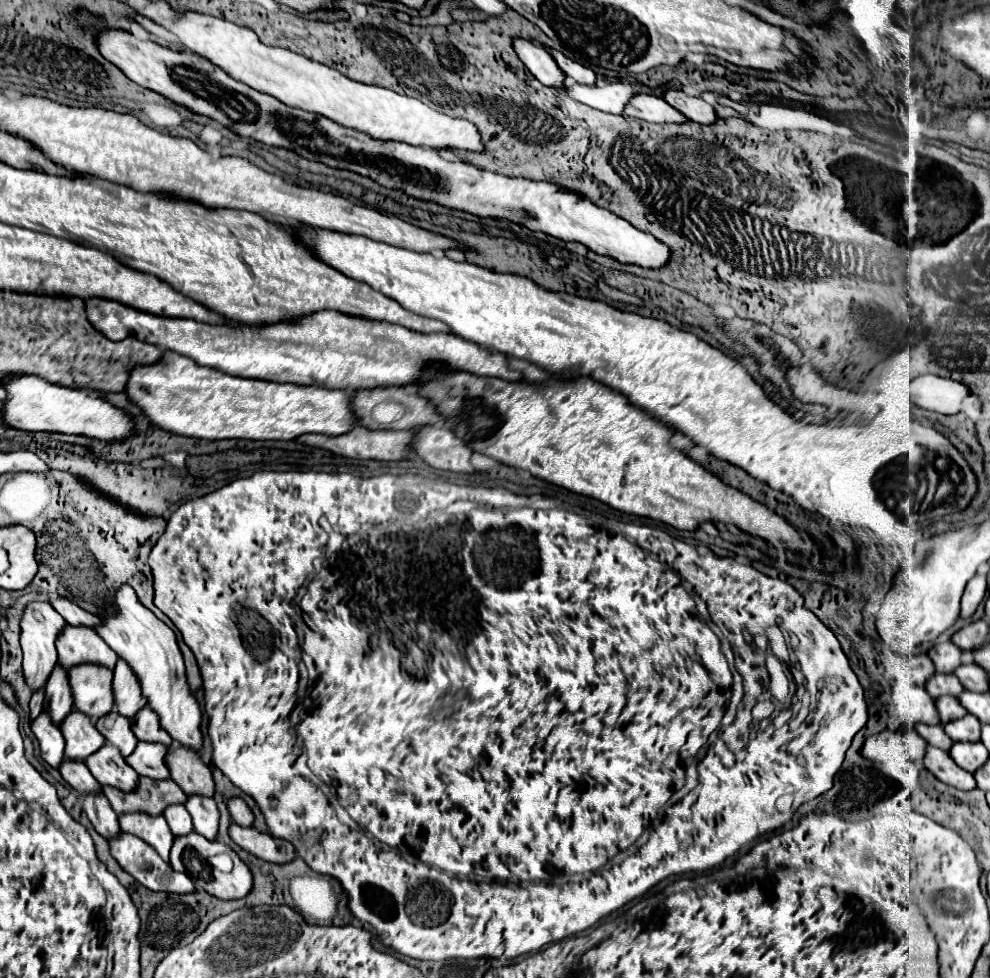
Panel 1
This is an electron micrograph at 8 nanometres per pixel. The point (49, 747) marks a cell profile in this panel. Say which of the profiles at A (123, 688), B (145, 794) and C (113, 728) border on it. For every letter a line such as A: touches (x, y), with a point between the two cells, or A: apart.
A: apart
B: apart
C: apart

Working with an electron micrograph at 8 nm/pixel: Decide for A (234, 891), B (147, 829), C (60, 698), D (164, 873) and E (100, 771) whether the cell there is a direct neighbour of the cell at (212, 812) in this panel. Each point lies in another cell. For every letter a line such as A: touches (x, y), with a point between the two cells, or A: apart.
A: touches (204, 836)
B: apart
C: apart
D: apart
E: apart

